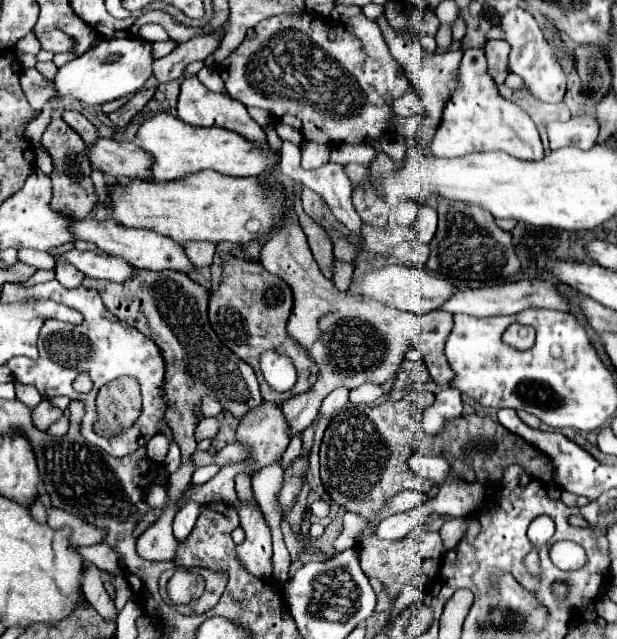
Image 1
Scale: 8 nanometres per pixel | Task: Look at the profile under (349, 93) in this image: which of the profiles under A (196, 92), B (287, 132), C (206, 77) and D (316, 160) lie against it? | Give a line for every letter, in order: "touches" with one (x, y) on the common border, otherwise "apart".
A: touches (236, 99)
B: touches (293, 127)
C: touches (221, 78)
D: touches (318, 142)

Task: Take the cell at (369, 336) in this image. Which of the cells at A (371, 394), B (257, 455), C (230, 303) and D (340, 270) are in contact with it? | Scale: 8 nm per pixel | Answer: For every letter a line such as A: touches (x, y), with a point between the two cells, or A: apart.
A: touches (366, 383)
B: touches (285, 421)
C: touches (288, 331)
D: touches (337, 288)

